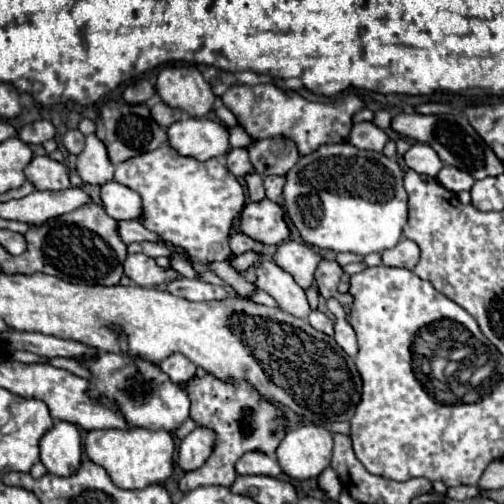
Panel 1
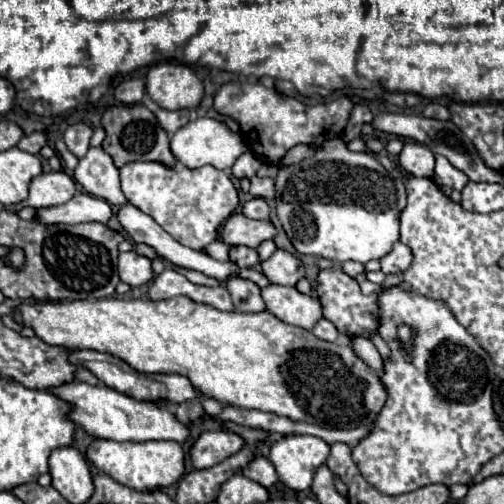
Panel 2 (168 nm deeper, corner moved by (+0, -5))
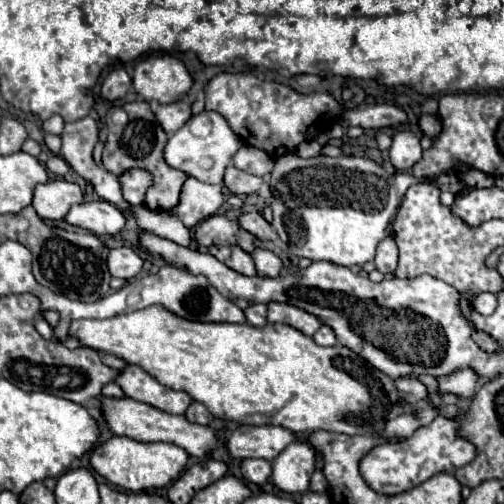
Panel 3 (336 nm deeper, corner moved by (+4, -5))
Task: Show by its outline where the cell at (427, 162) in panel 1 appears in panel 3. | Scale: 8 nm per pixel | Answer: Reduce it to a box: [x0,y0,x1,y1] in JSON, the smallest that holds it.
[389,131,423,171]

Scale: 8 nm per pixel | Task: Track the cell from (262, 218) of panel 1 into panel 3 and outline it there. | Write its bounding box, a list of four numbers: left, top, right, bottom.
[195,215,239,247]

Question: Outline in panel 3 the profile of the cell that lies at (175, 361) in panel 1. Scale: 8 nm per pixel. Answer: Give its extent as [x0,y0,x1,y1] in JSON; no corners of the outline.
[115,365,191,413]

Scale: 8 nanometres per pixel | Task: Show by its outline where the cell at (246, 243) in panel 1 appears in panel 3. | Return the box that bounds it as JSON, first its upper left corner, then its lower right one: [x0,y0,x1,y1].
[205,245,255,275]

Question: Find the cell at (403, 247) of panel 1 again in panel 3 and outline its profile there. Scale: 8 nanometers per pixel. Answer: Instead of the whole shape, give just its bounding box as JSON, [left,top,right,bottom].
[375,237,399,273]

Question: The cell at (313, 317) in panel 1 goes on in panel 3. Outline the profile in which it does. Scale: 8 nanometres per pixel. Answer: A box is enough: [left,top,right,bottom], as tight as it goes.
[313,325,337,345]

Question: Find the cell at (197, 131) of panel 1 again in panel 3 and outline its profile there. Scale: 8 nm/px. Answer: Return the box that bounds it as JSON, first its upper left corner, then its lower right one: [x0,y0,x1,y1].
[165,111,243,183]

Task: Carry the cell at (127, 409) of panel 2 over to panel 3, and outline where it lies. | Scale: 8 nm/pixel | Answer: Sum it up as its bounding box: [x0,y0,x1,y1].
[103,397,215,457]

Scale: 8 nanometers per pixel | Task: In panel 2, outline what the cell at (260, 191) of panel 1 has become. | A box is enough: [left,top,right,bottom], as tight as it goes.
[243,199,269,221]

